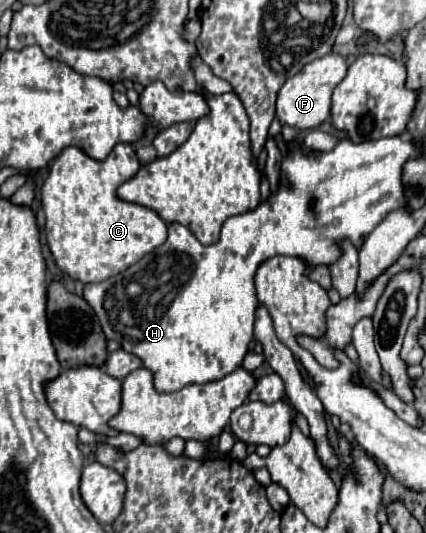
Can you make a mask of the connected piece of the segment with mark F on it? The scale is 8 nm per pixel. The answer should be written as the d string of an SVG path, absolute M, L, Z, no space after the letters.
M327 53L321 59L307 63L295 77L287 79L277 97L277 119L281 125L295 129L315 129L331 115L331 93L335 85L345 77L347 61L339 53Z

